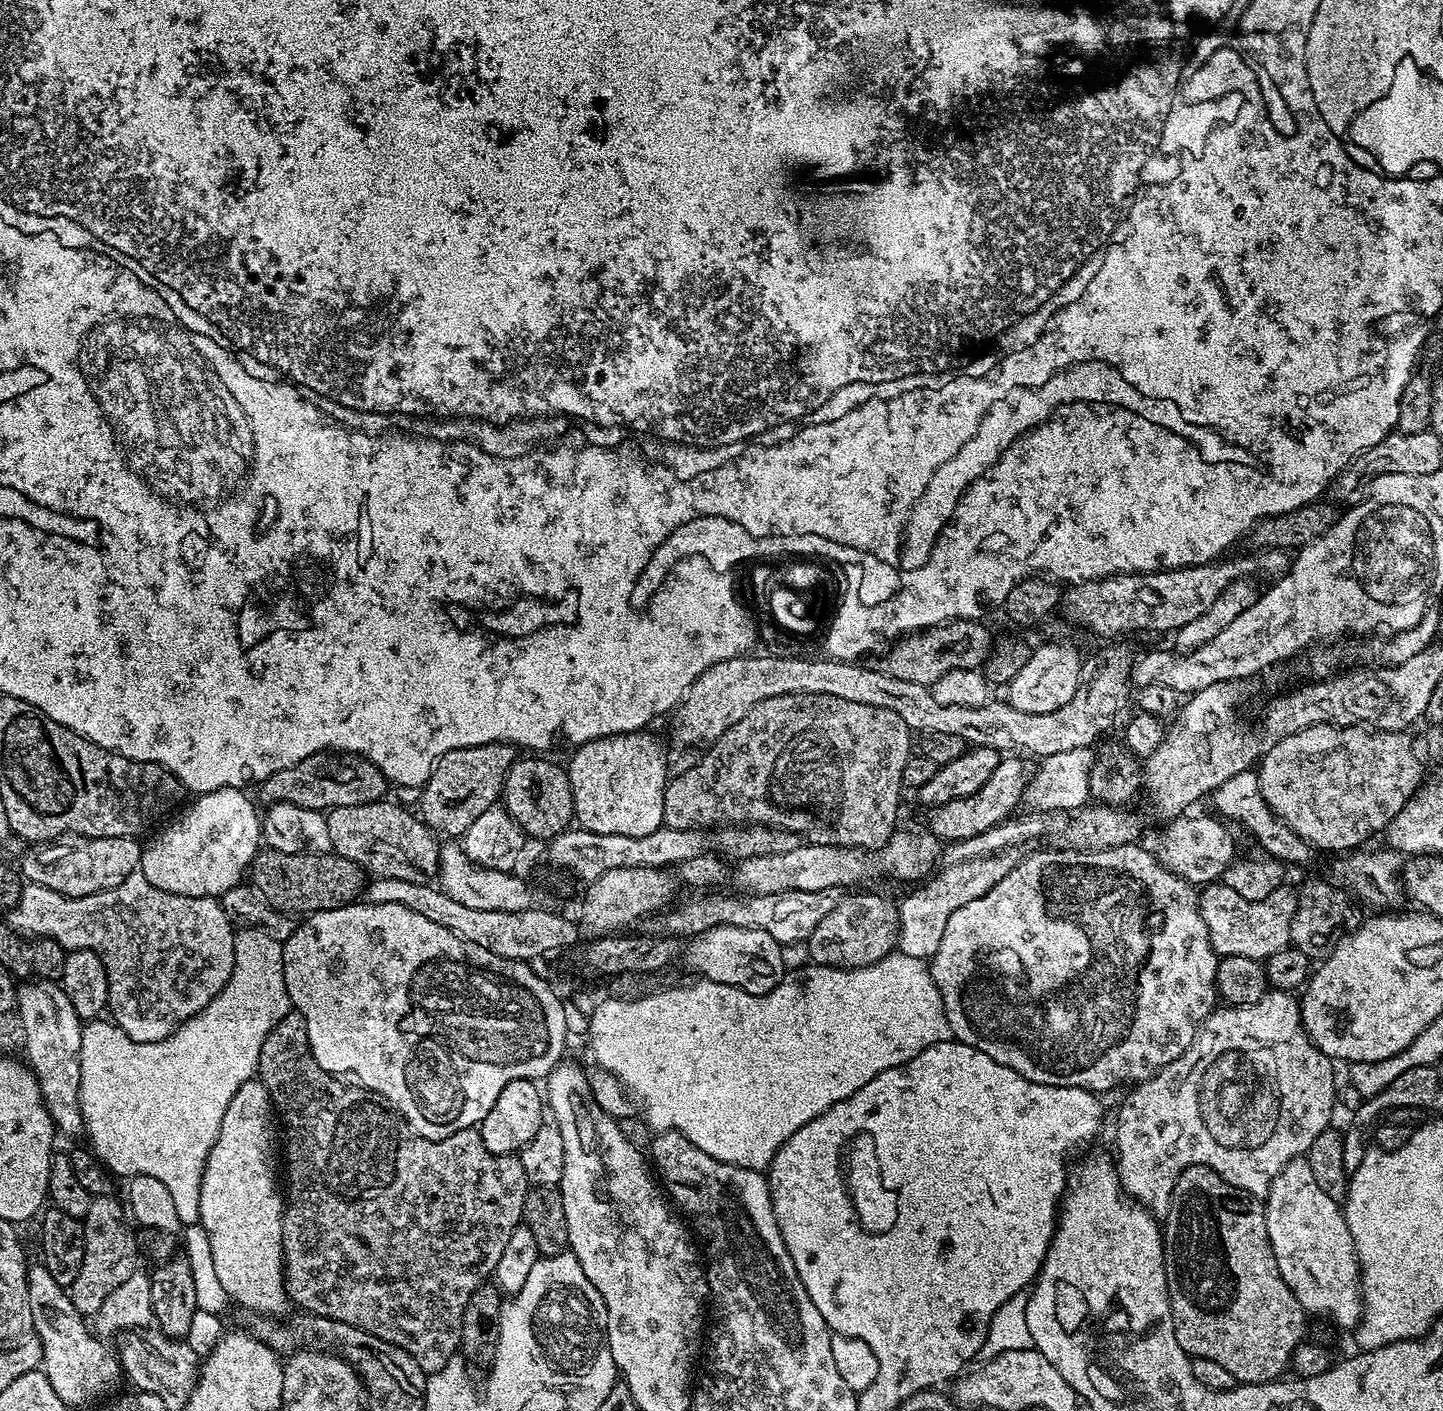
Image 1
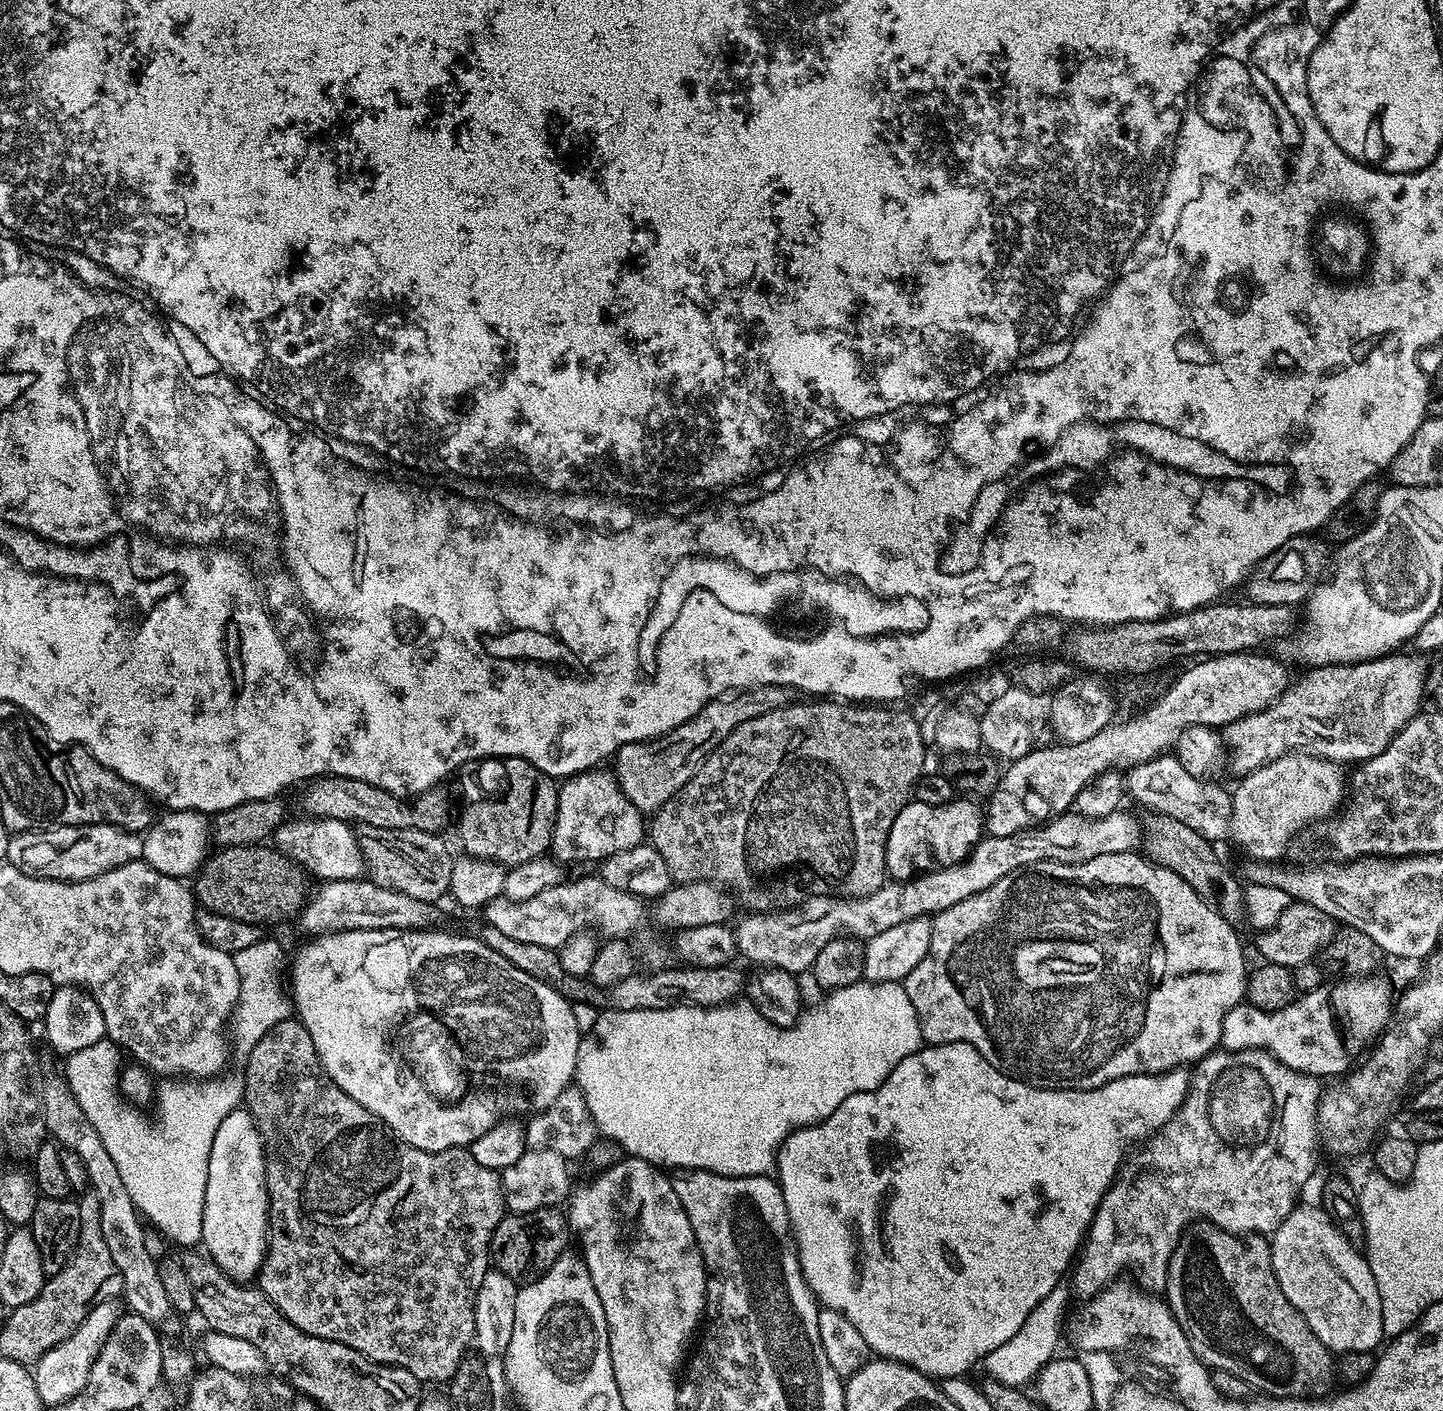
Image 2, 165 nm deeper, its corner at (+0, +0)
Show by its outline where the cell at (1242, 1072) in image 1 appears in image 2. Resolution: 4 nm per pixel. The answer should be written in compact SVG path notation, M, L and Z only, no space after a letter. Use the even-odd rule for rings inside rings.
M1247 1048L1241 1052L1227 1050L1209 1052L1203 1060L1195 1065L1195 1068L1191 1073L1190 1087L1182 1106L1172 1115L1171 1120L1160 1128L1159 1132L1148 1137L1146 1143L1139 1149L1141 1152L1136 1157L1133 1155L1121 1167L1115 1182L1108 1187L1108 1192L1097 1206L1092 1224L1088 1227L1087 1237L1070 1272L1070 1288L1075 1295L1077 1292L1078 1295L1084 1296L1083 1298L1095 1298L1113 1282L1119 1281L1123 1277L1120 1276L1123 1272L1132 1272L1133 1278L1131 1277L1131 1279L1144 1292L1163 1293L1168 1281L1170 1258L1185 1232L1189 1231L1197 1222L1207 1222L1213 1224L1215 1228L1234 1232L1237 1236L1242 1237L1249 1234L1271 1234L1278 1230L1278 1226L1282 1226L1282 1222L1286 1222L1286 1218L1293 1208L1297 1207L1298 1201L1301 1199L1301 1197L1299 1198L1300 1191L1303 1190L1304 1183L1311 1178L1312 1171L1316 1168L1316 1148L1318 1152L1316 1106L1320 1101L1321 1081L1315 1076L1307 1076L1305 1072L1290 1070L1282 1061L1261 1048Z

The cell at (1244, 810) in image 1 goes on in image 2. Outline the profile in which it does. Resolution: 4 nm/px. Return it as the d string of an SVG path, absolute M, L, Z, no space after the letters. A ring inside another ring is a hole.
M1175 755L1156 756L1127 769L1126 792L1153 814L1176 818L1196 830L1211 842L1228 832L1228 819L1232 813L1232 798L1229 789L1219 788L1211 779L1200 779L1189 773Z

